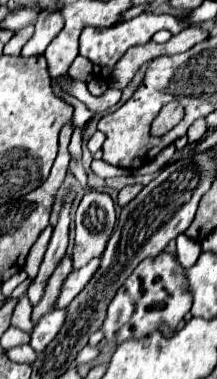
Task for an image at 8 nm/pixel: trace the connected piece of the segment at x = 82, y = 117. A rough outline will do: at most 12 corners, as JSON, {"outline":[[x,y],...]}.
{"outline":[[54,80],[57,95],[75,107],[71,127],[85,125],[93,113],[81,101],[62,94]]}

